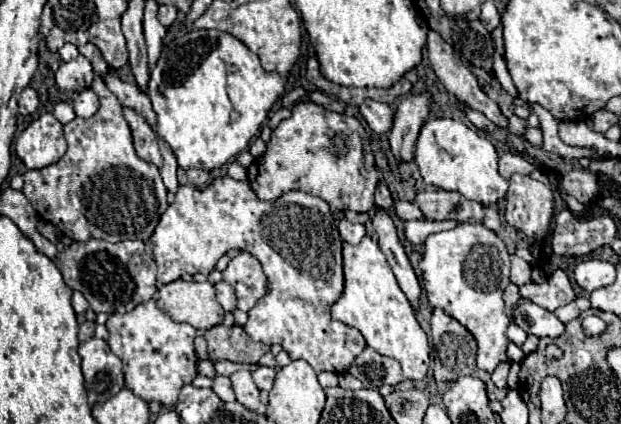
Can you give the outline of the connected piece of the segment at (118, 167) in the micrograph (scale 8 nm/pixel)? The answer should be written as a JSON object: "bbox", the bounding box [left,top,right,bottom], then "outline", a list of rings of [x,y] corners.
{"bbox":[23,42,167,242],"outline":[[[91,42],[79,48],[89,58],[97,78],[91,90],[99,96],[99,112],[91,118],[75,118],[65,130],[67,152],[65,156],[41,170],[27,170],[23,174],[23,194],[33,204],[37,214],[57,226],[71,240],[101,238],[107,242],[143,240],[153,234],[163,210],[167,210],[167,188],[161,182],[159,168],[139,158],[133,148],[131,128],[121,114],[119,100],[99,80],[109,72],[99,48]]]}

